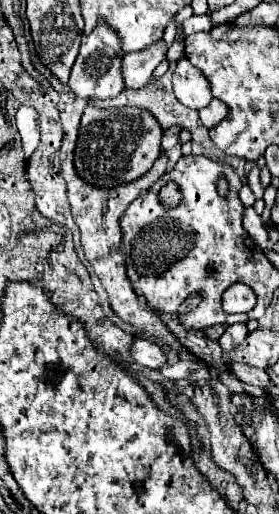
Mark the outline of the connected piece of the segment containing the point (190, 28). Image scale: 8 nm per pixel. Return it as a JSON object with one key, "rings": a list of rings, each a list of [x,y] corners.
{"rings":[[[192,16],[184,22],[184,34],[190,36],[190,34],[196,34],[196,32],[206,32],[210,30],[212,22],[210,22],[210,16]]]}

